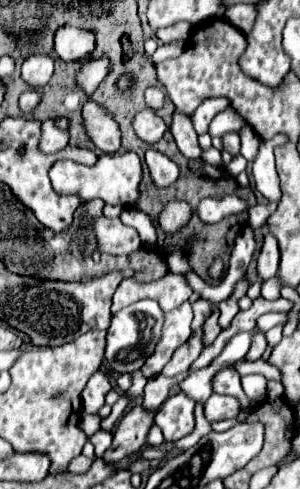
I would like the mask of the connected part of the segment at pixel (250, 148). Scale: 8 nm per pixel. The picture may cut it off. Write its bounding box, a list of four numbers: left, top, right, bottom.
[241,124,259,162]

